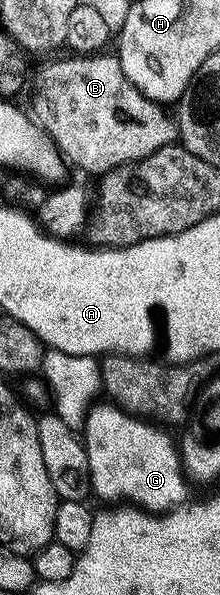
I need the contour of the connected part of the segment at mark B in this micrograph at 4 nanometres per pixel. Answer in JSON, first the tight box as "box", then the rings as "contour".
{"box":[32,55,179,175],"contour":[[[74,55],[71,56],[71,61],[52,62],[51,65],[48,66],[38,77],[38,90],[34,93],[34,111],[32,110],[33,116],[36,118],[38,125],[50,134],[50,138],[57,145],[59,153],[61,153],[65,160],[78,171],[82,171],[82,129],[86,129],[86,135],[90,135],[88,129],[98,129],[98,137],[94,137],[92,141],[98,141],[98,157],[100,157],[100,165],[102,165],[102,167],[100,167],[100,175],[107,175],[114,169],[121,169],[123,165],[132,165],[136,161],[148,159],[152,155],[168,150],[167,148],[173,143],[173,141],[177,142],[179,140],[178,126],[175,118],[171,116],[171,114],[169,117],[169,115],[166,114],[169,112],[167,112],[163,106],[158,105],[152,99],[145,97],[145,95],[131,83],[128,79],[128,75],[124,75],[122,65],[118,62],[117,56],[106,56],[107,55]]]}

